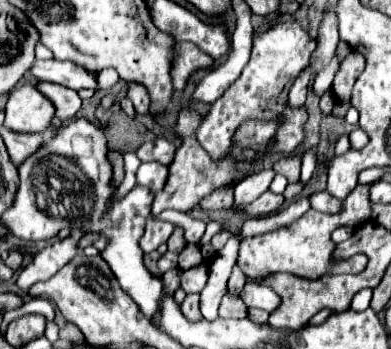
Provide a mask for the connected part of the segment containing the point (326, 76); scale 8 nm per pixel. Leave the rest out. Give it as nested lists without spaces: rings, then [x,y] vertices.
[[[333,56],[333,58],[331,58],[331,64],[327,64],[327,68],[323,68],[323,70],[317,74],[315,84],[313,84],[313,90],[315,90],[317,94],[323,94],[327,88],[331,88],[333,78],[335,78],[337,72],[339,72],[339,60],[337,60],[337,56]]]

